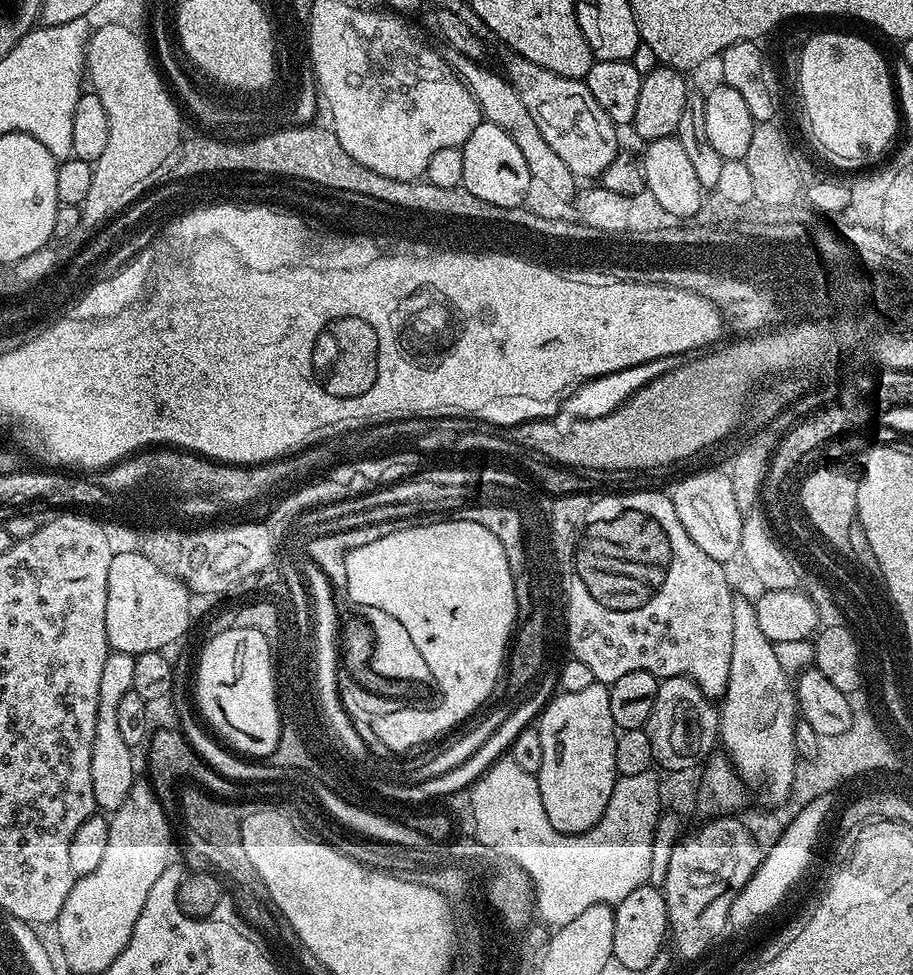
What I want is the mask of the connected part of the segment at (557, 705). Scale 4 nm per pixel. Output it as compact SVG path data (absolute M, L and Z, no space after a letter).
M594 683L586 690L560 692L553 695L538 717L538 727L542 738L542 770L534 773L540 793L542 806L546 806L546 818L560 832L575 834L588 832L600 821L610 794L614 790L618 773L614 762L614 746L618 729L610 714L609 685Z

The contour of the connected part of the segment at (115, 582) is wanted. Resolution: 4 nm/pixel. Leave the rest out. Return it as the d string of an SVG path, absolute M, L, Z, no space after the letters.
M143 553L113 555L108 575L108 593L106 594L106 638L109 649L137 657L141 656L143 652L159 652L175 645L173 636L182 630L186 631L190 623L187 612L189 595L189 585L183 579L177 578L169 572L163 572Z

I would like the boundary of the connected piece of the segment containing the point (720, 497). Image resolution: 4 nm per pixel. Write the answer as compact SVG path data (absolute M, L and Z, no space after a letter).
M724 470L699 472L672 485L670 495L678 522L690 534L694 546L710 558L727 562L741 555L742 528L745 513L738 498L734 498L731 475Z

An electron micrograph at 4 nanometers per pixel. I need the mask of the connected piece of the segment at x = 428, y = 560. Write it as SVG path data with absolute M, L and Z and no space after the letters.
M467 518L444 519L448 520L440 520L437 524L420 522L414 528L386 534L386 538L378 538L378 542L350 550L344 577L346 596L356 596L360 604L372 604L372 608L392 612L396 620L404 620L403 628L412 632L416 648L424 652L424 660L432 664L432 672L436 672L436 680L440 680L440 688L444 688L446 714L436 714L436 718L444 722L442 730L448 734L455 729L459 720L478 711L495 690L496 683L501 682L506 653L518 624L518 611L510 562L499 538L486 526Z

